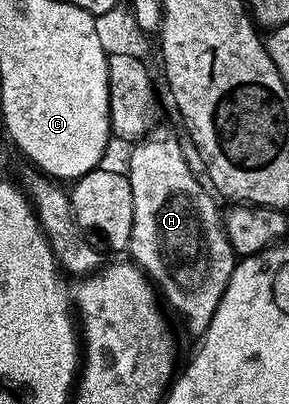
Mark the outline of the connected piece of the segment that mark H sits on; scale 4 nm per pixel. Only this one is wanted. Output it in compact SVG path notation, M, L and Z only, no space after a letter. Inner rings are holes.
M160 129L149 130L145 137L131 147L132 155L128 158L126 173L134 196L134 224L127 253L131 261L143 270L166 306L168 301L167 309L177 310L181 320L188 325L189 332L200 336L210 324L222 300L222 292L226 292L226 284L230 284L230 276L236 267L238 255L228 243L221 211L216 211L217 199L209 193L203 181L200 183L192 175L188 158L184 155L179 140L170 131Z

